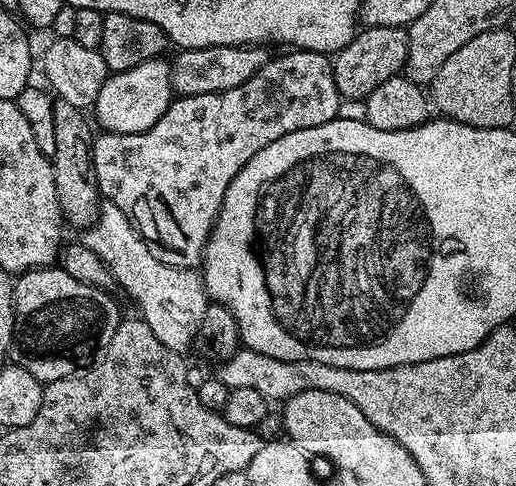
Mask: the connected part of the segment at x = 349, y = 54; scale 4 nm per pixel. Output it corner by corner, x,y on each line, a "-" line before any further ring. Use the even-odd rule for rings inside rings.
365,27
332,58
335,87
346,102
367,98
379,83
398,76
405,68
409,31
405,27

